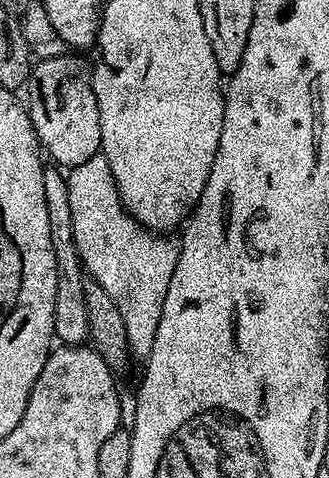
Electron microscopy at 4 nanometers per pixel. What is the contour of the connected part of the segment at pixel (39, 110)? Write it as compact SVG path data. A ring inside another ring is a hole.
M65 54L69 55L53 55L34 62L27 84L27 110L42 152L48 158L50 155L58 168L72 169L100 152L101 126L90 64L77 56L80 54Z

